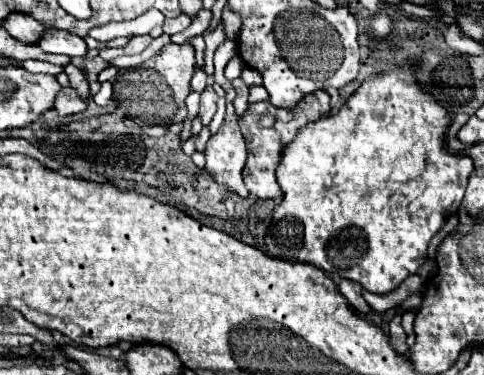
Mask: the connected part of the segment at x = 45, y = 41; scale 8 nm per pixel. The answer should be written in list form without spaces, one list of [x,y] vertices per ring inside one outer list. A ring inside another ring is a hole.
[[[45,27],[45,33],[39,39],[39,47],[45,53],[59,53],[59,55],[85,55],[87,45],[81,37],[71,33],[61,33],[51,27]]]

